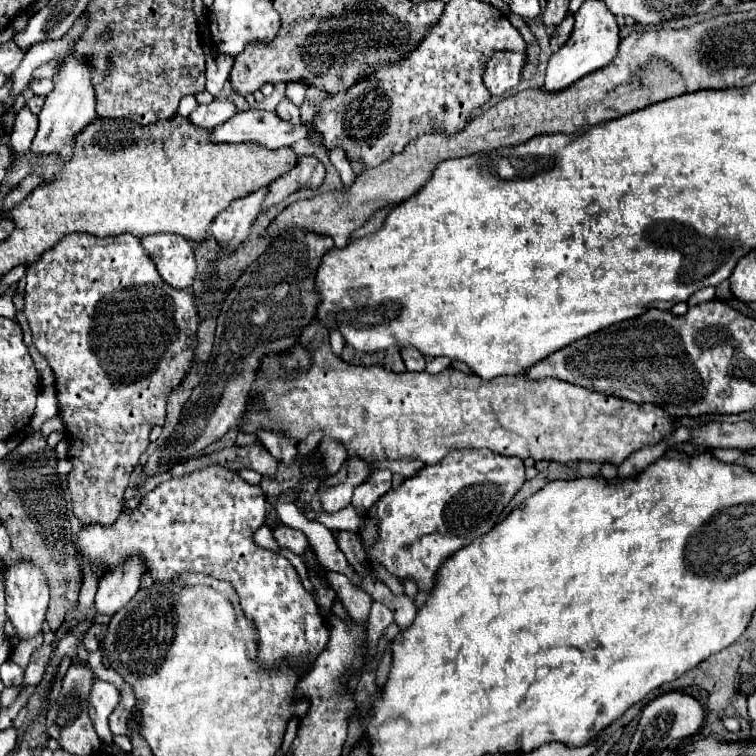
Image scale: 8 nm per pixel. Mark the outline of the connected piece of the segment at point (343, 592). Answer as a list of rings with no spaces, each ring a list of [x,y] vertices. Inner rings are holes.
[[[327,572],[327,580],[335,588],[337,598],[347,608],[351,618],[357,622],[365,622],[369,618],[369,608],[373,602],[371,596],[365,590],[353,586],[351,580],[341,572]]]

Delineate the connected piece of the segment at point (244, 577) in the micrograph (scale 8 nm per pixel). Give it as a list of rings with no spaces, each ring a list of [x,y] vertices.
[[[209,466],[189,476],[163,482],[139,502],[137,510],[131,514],[121,512],[113,526],[85,526],[79,534],[79,548],[85,554],[81,556],[81,562],[105,562],[105,568],[109,568],[127,556],[139,554],[147,562],[147,574],[151,574],[157,582],[171,580],[183,572],[203,572],[219,580],[227,580],[235,586],[245,616],[257,626],[259,664],[269,668],[279,666],[281,660],[289,660],[291,668],[299,666],[307,672],[313,668],[317,654],[321,654],[321,650],[327,646],[329,630],[311,592],[305,590],[291,562],[281,554],[265,550],[253,542],[253,532],[263,524],[263,520],[265,496],[261,488],[245,482],[239,474],[227,468]]]

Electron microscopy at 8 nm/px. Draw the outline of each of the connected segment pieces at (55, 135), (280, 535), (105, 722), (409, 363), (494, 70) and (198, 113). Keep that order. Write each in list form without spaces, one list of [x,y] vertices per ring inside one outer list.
[[[67,58],[59,76],[55,80],[53,92],[45,98],[43,110],[39,114],[39,130],[31,144],[33,154],[57,154],[63,162],[73,154],[77,134],[97,116],[95,114],[95,94],[89,78],[91,68],[81,58]]]
[[[279,524],[273,528],[273,538],[275,542],[279,544],[279,548],[287,548],[295,554],[299,554],[303,560],[305,560],[305,552],[311,548],[309,546],[309,540],[303,532],[295,530],[295,528],[289,528],[285,524]]]
[[[95,680],[89,696],[89,716],[97,730],[97,736],[105,742],[105,746],[113,746],[113,732],[109,728],[109,714],[115,710],[115,706],[121,700],[119,688],[113,684],[107,684],[103,680]]]
[[[405,346],[405,350],[401,350],[401,356],[407,370],[425,370],[425,356],[415,346]]]
[[[497,52],[487,62],[485,86],[493,96],[499,96],[521,82],[521,68],[525,64],[525,54],[519,52]]]
[[[213,100],[211,104],[199,104],[187,118],[191,124],[199,128],[211,128],[219,126],[221,122],[227,122],[237,114],[237,108],[231,100]]]

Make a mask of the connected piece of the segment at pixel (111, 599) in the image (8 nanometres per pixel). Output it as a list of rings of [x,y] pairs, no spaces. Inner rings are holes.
[[[129,558],[129,562],[121,562],[117,570],[109,570],[109,574],[99,582],[95,608],[103,614],[115,614],[137,594],[143,574],[145,562],[139,558]]]

